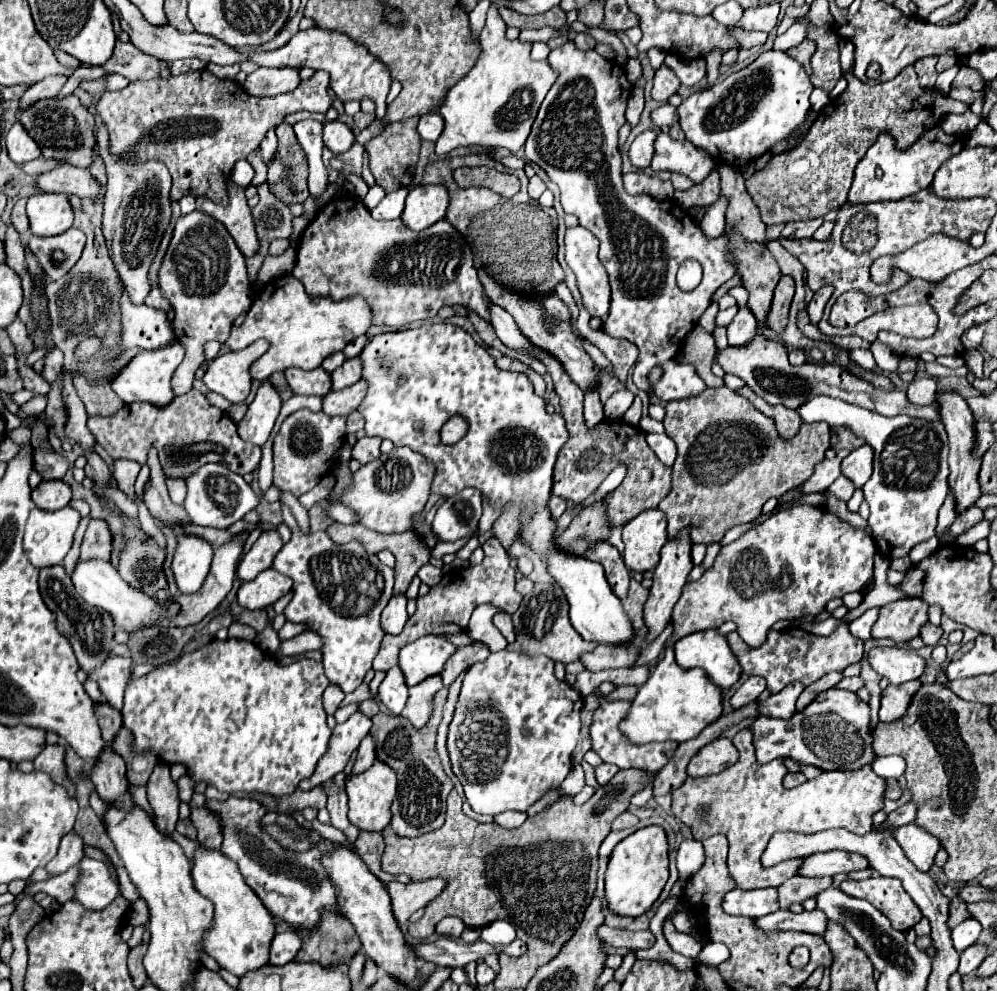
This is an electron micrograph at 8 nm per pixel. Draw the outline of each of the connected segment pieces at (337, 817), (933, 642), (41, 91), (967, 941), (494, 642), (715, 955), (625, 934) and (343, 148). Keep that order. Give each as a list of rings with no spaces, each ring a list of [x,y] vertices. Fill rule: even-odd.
[[[333,780],[323,782],[323,788],[327,792],[327,810],[331,814],[331,824],[335,828],[339,828],[351,842],[355,840],[355,836],[359,834],[359,828],[355,828],[349,818],[347,818],[347,794],[343,788],[339,788]]]
[[[925,624],[923,626],[921,638],[923,638],[923,642],[927,646],[937,646],[937,642],[939,642],[941,636],[943,636],[943,628],[941,626],[933,626],[933,624]]]
[[[49,76],[37,84],[33,84],[19,100],[19,110],[17,112],[23,112],[27,110],[31,104],[39,102],[39,100],[47,100],[47,98],[55,98],[57,92],[63,88],[65,84],[65,76]]]
[[[969,918],[969,920],[961,922],[961,924],[957,924],[953,928],[953,934],[951,936],[953,936],[955,948],[959,952],[963,952],[965,948],[973,946],[973,942],[979,938],[979,934],[981,934],[981,924],[975,918]]]
[[[483,604],[483,606],[479,606],[473,612],[469,628],[467,628],[467,634],[473,640],[479,640],[481,644],[485,644],[489,648],[489,652],[499,652],[499,650],[507,648],[507,640],[503,638],[501,632],[497,632],[497,628],[491,622],[497,612],[501,612],[501,608],[495,606],[495,604]]]
[[[709,942],[702,947],[698,957],[700,963],[705,965],[718,966],[721,962],[727,960],[730,957],[728,948],[718,942]]]
[[[603,926],[603,928],[599,928],[599,938],[603,942],[607,942],[609,946],[613,946],[615,950],[619,950],[621,956],[625,956],[627,952],[651,948],[655,944],[655,936],[649,930],[647,932],[629,932],[629,930],[613,930],[609,926]]]
[[[335,120],[335,122],[325,122],[323,124],[323,142],[333,154],[343,154],[353,146],[353,132],[349,130],[347,124]]]

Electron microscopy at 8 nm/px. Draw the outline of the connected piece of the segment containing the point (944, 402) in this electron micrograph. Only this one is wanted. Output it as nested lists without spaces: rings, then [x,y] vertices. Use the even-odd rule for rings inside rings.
[[[937,392],[935,396],[937,408],[939,408],[939,420],[945,426],[945,432],[949,436],[949,490],[955,496],[955,512],[963,512],[967,508],[971,508],[977,498],[981,496],[979,490],[979,482],[977,482],[977,474],[979,474],[979,462],[971,458],[971,444],[975,444],[973,436],[975,430],[971,428],[973,424],[973,412],[967,406],[967,402],[963,400],[961,394],[957,392]]]

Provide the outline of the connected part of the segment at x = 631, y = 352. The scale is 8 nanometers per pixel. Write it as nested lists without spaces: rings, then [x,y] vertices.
[[[583,304],[580,306],[579,318],[577,318],[577,326],[575,332],[581,340],[591,342],[593,346],[597,346],[611,362],[615,368],[615,374],[621,382],[625,382],[627,378],[627,370],[635,364],[637,360],[637,348],[635,344],[623,340],[623,338],[611,338],[605,332],[595,332],[589,328],[590,314],[585,310]]]

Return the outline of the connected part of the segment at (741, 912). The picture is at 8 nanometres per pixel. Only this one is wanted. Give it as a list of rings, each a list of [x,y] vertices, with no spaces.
[[[733,888],[723,898],[723,910],[733,916],[747,916],[759,918],[779,910],[777,888],[763,888],[763,890],[743,890]]]

